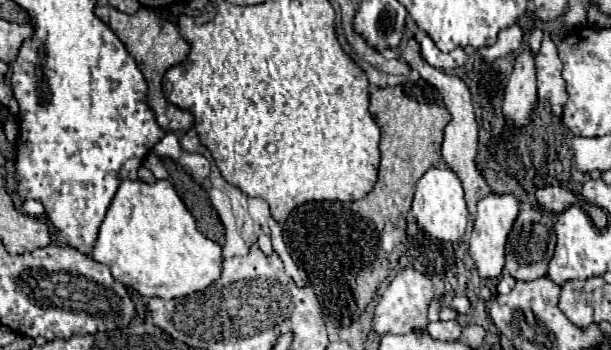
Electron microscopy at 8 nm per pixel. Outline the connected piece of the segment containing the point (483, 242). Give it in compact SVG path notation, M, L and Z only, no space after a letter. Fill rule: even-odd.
M490 194L488 198L482 198L478 202L478 212L474 218L474 230L470 234L470 246L468 246L468 254L474 260L480 278L488 280L488 278L498 278L502 274L504 268L504 244L506 244L506 236L514 224L518 216L518 200L510 194L506 196L498 196L498 194Z

